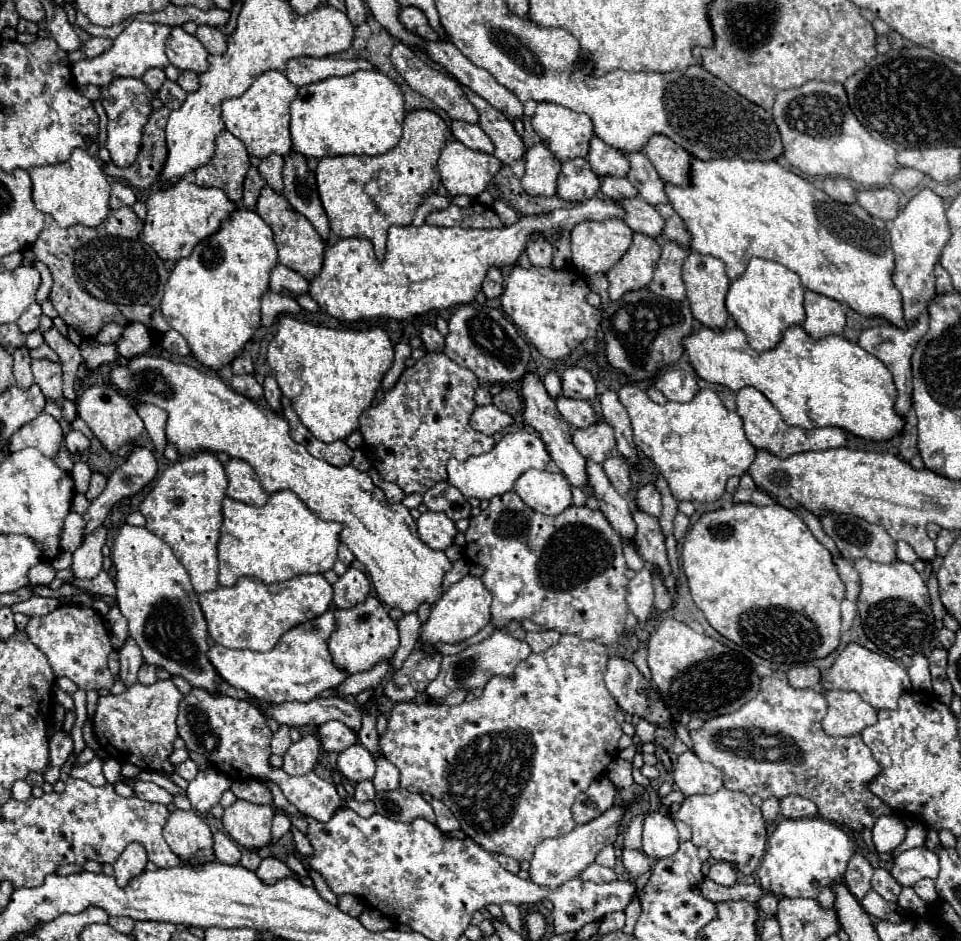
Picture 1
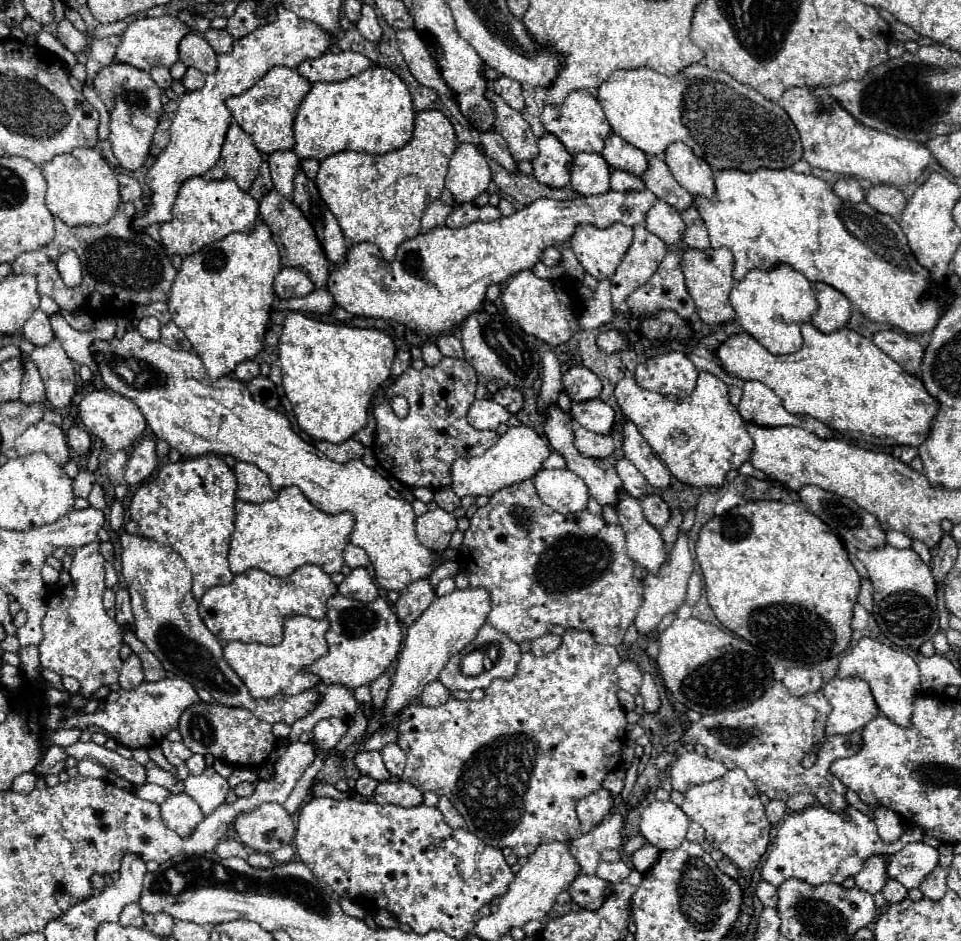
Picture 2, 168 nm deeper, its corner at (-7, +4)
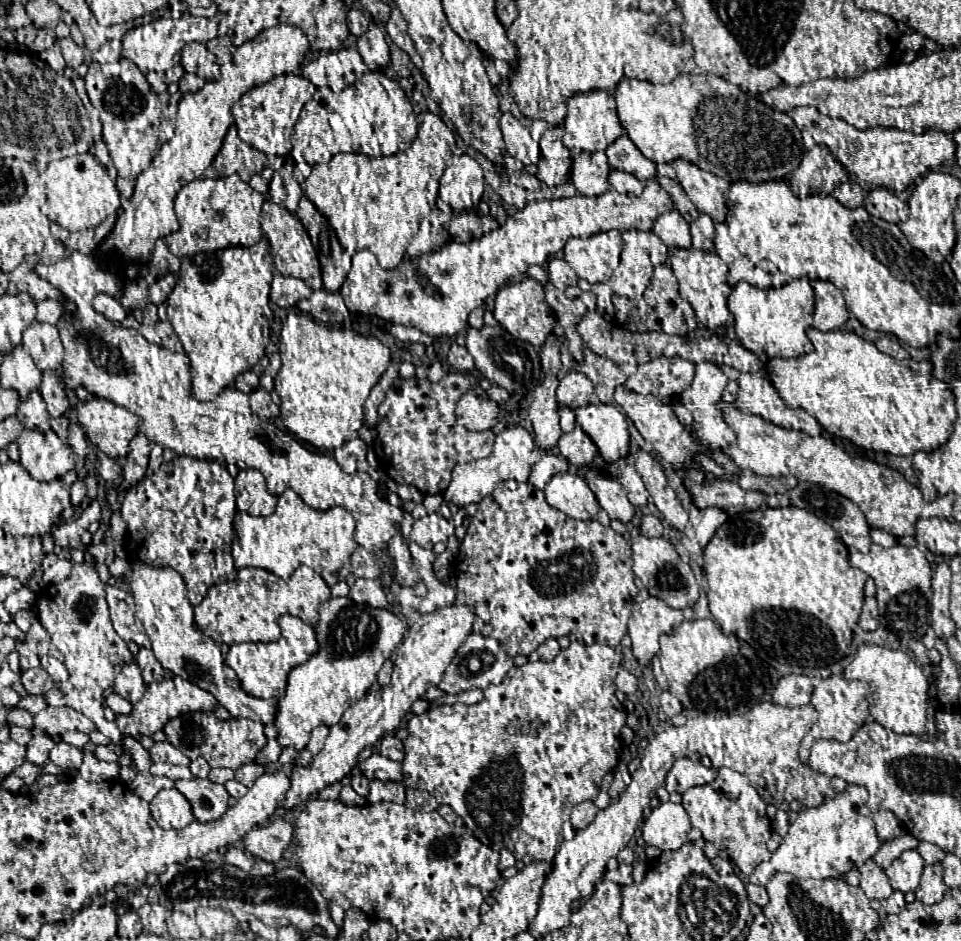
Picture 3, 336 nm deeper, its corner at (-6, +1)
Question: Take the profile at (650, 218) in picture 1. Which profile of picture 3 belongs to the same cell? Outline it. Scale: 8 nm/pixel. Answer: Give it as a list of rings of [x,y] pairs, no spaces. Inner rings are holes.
[[[678,210],[666,212],[658,218],[656,226],[652,228],[652,232],[656,236],[660,236],[660,240],[666,246],[674,246],[674,248],[690,248],[692,246],[692,236],[690,236],[690,226],[688,222],[680,216]]]

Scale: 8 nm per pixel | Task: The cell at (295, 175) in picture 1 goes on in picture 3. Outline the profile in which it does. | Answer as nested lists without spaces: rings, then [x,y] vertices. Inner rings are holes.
[[[306,198],[300,200],[296,218],[306,228],[308,236],[314,244],[314,250],[318,252],[318,260],[322,264],[320,268],[322,268],[324,290],[338,292],[342,282],[346,280],[346,274],[350,272],[350,256],[340,246],[328,220],[314,208],[314,204],[310,200],[306,200]]]

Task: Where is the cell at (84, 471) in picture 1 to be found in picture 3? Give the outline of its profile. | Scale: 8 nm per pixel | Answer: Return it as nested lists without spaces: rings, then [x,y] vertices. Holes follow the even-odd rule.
[[[76,480],[70,488],[70,502],[72,506],[80,506],[86,498],[86,484],[82,480]]]

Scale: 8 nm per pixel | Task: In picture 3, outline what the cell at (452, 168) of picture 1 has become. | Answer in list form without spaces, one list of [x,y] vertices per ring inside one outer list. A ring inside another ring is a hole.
[[[452,156],[452,166],[448,166],[440,178],[438,198],[444,200],[454,214],[474,212],[480,204],[484,192],[484,174],[476,160],[470,156]]]

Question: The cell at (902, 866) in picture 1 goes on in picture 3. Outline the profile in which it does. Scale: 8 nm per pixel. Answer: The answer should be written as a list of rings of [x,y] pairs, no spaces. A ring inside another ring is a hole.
[[[908,850],[900,858],[896,858],[894,864],[890,864],[890,868],[886,868],[884,872],[890,878],[890,884],[894,890],[910,892],[918,888],[922,870],[924,870],[924,862],[920,854],[916,850]]]

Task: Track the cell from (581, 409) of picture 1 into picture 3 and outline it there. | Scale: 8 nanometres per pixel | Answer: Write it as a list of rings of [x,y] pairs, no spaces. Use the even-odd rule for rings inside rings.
[[[588,404],[576,408],[576,424],[594,440],[606,462],[616,462],[628,454],[630,434],[626,416],[612,404]]]

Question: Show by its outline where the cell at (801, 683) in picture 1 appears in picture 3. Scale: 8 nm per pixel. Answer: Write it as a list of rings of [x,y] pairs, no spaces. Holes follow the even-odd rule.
[[[798,674],[782,676],[772,694],[772,702],[786,708],[800,708],[810,702],[812,690],[814,686],[808,676],[798,676]]]

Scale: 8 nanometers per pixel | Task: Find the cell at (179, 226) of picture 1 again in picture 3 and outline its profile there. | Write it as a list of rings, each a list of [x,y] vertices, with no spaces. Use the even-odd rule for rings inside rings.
[[[238,174],[226,178],[204,178],[192,180],[182,186],[176,196],[174,210],[180,222],[180,230],[166,236],[170,252],[178,258],[192,256],[198,252],[214,252],[230,246],[248,248],[262,240],[260,228],[260,210],[264,196],[250,188]]]

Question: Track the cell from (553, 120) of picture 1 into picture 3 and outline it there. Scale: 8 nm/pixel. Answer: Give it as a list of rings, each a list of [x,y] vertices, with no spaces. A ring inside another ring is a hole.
[[[610,90],[584,92],[584,94],[576,94],[568,100],[568,114],[564,120],[564,138],[562,138],[566,148],[586,150],[586,152],[606,150],[622,132],[624,130],[618,120],[618,114],[616,114],[614,94]]]

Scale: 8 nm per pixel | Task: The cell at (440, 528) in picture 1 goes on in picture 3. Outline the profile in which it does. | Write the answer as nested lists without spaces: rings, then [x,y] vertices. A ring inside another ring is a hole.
[[[428,514],[414,522],[410,540],[426,550],[432,550],[436,542],[446,542],[452,534],[454,534],[454,526],[450,526],[446,518],[442,518],[440,514]]]

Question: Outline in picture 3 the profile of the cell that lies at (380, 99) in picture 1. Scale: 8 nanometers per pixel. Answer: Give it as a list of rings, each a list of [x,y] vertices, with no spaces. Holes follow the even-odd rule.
[[[366,72],[362,80],[342,90],[338,96],[330,88],[318,88],[310,102],[304,104],[300,112],[300,120],[294,126],[294,138],[292,138],[292,158],[300,162],[300,158],[314,166],[314,164],[326,164],[334,154],[340,152],[360,152],[366,156],[392,156],[404,152],[412,140],[416,138],[416,116],[412,112],[412,104],[408,102],[404,90],[390,78],[386,78],[380,72]]]

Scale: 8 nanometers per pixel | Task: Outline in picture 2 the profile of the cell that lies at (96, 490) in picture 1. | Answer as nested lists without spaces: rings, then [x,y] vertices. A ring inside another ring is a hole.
[[[95,485],[87,499],[91,501],[91,505],[93,505],[93,507],[99,507],[101,511],[104,511],[107,507],[105,493],[101,485]]]

